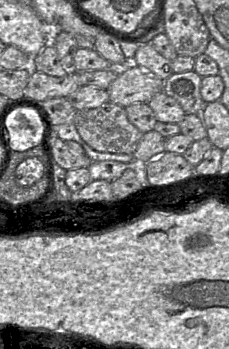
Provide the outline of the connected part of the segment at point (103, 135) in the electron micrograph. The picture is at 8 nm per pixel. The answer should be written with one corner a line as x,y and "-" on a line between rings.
110,101
96,108
76,110
73,124
89,146
107,153
133,154
144,134
129,121
125,107

